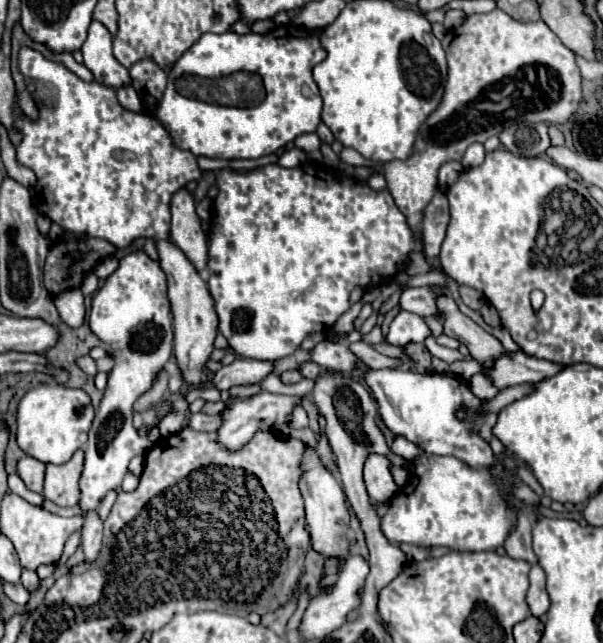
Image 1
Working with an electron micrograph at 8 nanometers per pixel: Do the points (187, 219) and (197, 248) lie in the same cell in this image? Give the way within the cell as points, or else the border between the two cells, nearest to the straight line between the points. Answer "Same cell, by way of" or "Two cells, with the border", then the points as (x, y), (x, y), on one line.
Same cell, by way of (192, 234)

